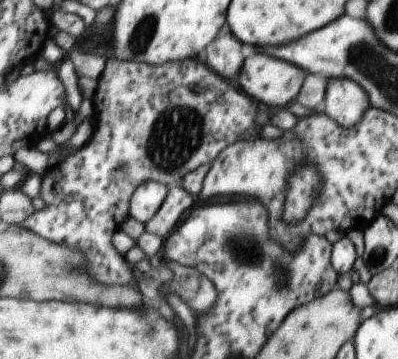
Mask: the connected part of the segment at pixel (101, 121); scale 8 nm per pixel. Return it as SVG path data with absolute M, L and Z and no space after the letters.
M110 58L106 60L98 79L99 85L92 98L97 111L94 140L46 172L41 184L41 198L45 207L19 226L52 242L84 252L88 258L84 270L88 270L92 278L102 284L124 286L134 280L136 270L126 260L126 256L117 250L113 240L130 217L132 194L140 185L150 181L162 182L169 188L180 183L187 174L202 165L212 164L228 146L238 141L261 138L262 127L256 126L257 101L246 96L246 92L242 94L236 90L229 80L224 80L208 64L202 64L197 59L152 65L148 62Z

